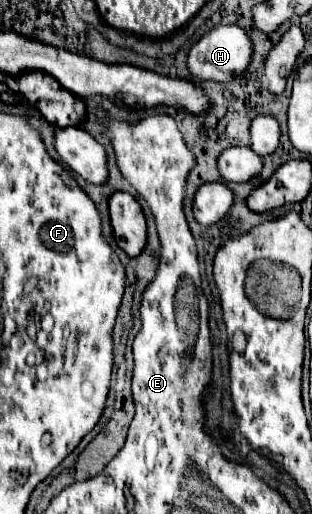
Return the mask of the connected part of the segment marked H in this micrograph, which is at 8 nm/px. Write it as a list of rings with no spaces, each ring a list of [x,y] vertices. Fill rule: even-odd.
[[[217,25],[205,37],[201,37],[199,43],[191,47],[187,63],[191,69],[191,77],[197,77],[201,81],[205,79],[231,81],[249,67],[251,55],[253,55],[253,41],[245,33],[245,29],[241,29],[239,25]]]

